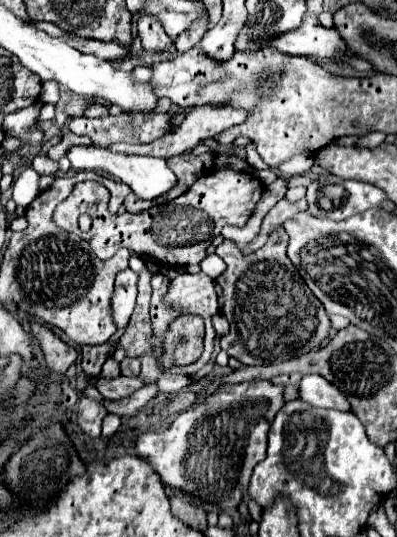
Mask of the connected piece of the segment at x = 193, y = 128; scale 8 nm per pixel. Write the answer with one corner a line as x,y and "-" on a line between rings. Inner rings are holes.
203,104
203,106
195,106
191,110
191,114
187,114
187,118
183,120
183,124
177,128
177,132
169,132
165,134
163,138
157,138
155,142
151,144
113,144
111,150
113,152
123,152
123,154
143,154
143,156
159,156
159,158
171,158
171,156
177,156
177,154
183,154
183,152
189,152
193,150
199,142
207,140
207,138
213,138
215,134
235,126
235,124
241,124
247,120
247,110
245,108
233,108
233,106
227,106
227,104

